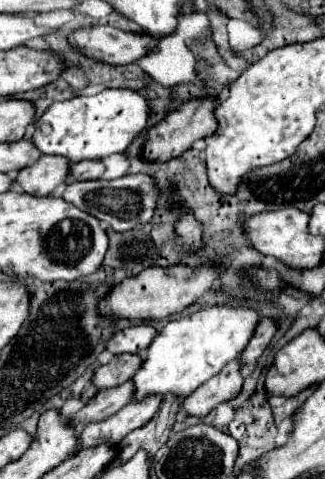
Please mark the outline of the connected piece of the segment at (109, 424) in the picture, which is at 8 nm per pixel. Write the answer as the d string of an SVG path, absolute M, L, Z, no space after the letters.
M148 395L142 401L130 401L126 407L106 417L104 421L86 425L78 437L78 449L94 447L102 441L108 441L114 445L120 443L130 431L146 425L156 415L160 403L162 403L160 395Z

